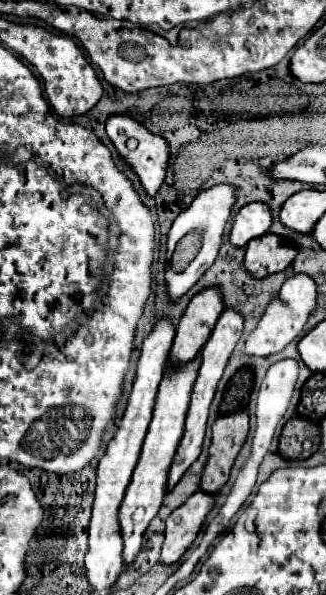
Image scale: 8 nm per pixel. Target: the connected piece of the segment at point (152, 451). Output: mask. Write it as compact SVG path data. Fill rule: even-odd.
M200 356L184 372L176 372L172 380L162 380L156 404L154 404L154 416L142 446L140 460L136 464L136 470L132 474L132 480L126 488L126 496L120 504L120 528L122 528L122 540L124 540L124 566L132 566L136 560L140 548L142 548L142 536L150 524L150 520L158 514L162 500L166 496L166 480L168 480L168 464L172 462L172 456L176 454L176 444L180 442L180 436L184 432L184 418L190 404L190 390L192 380L196 378L196 368L200 366Z

